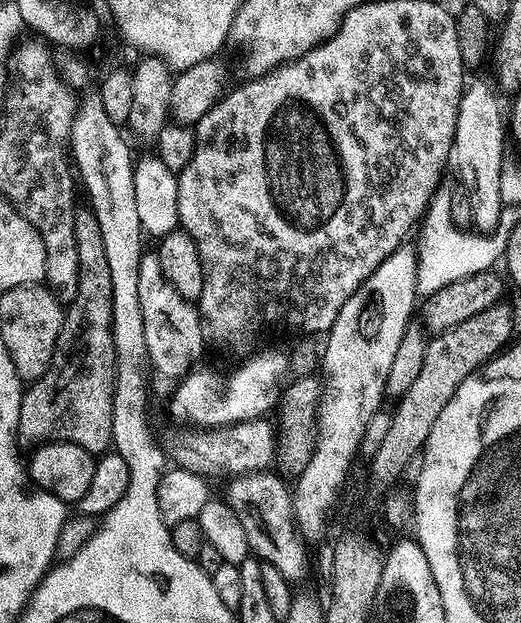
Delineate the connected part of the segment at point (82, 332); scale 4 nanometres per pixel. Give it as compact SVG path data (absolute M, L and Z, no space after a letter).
M91 211L77 212L74 237L78 243L78 291L74 299L67 302L62 331L58 335L58 343L52 356L52 366L46 371L46 375L42 375L24 389L18 415L18 434L23 440L25 437L28 441L36 441L35 443L96 441L100 451L104 451L112 445L112 400L116 378L110 267L106 264L106 251L102 248L102 230Z

